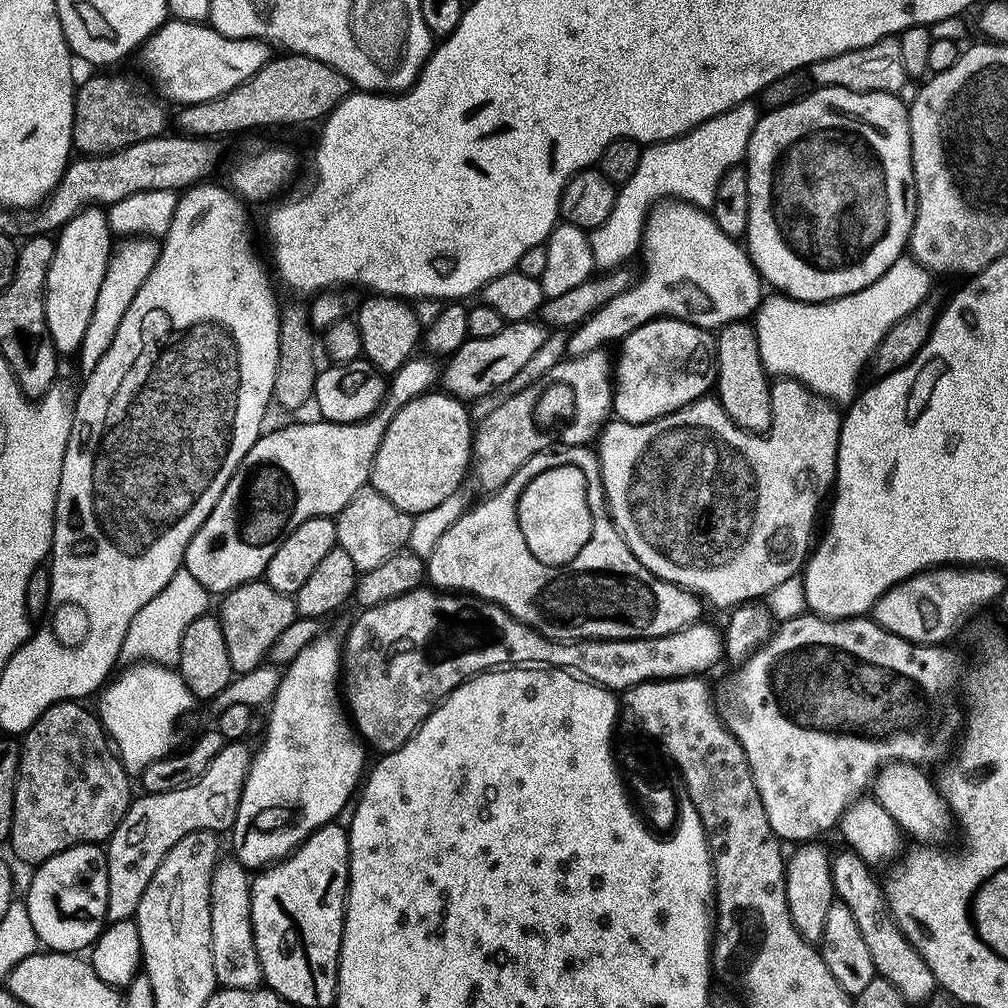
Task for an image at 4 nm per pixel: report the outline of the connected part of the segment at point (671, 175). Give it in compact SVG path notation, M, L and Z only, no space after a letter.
M755 103L735 104L730 110L702 122L685 136L647 145L638 158L634 178L619 185L610 218L606 218L602 226L591 229L588 241L593 265L600 270L627 265L628 259L641 251L644 223L659 201L685 200L697 208L711 209L718 184L722 182L726 170L737 167L747 157L748 143L761 115L761 109Z

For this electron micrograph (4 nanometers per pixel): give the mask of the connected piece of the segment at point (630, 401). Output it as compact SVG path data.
M657 318L638 326L625 336L620 348L620 361L614 364L614 412L619 419L631 424L645 424L677 412L688 404L701 399L714 384L714 344L705 329L684 320Z

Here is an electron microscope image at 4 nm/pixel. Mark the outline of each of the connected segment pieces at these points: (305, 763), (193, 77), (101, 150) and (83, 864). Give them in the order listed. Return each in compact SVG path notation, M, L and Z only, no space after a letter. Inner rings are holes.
M321 634L310 641L283 669L280 685L267 709L269 711L268 729L264 732L264 745L258 750L255 749L252 765L248 767L248 777L242 790L236 821L232 823L230 829L232 848L236 851L233 852L235 859L249 870L260 870L284 859L315 828L333 823L339 817L336 815L344 807L346 807L345 809L349 807L350 801L365 775L365 745L362 743L349 713L341 704L342 696L338 691L338 677L341 672L341 641L339 639L336 641L334 637L327 636L327 634Z
M172 18L144 41L139 49L138 57L140 56L140 64L144 67L145 74L152 79L153 85L151 84L151 87L165 101L173 100L176 106L183 106L206 102L210 98L218 98L222 94L226 94L226 90L234 90L234 86L246 82L246 78L250 78L258 70L262 70L262 66L268 63L270 59L268 52L270 52L269 45L262 40L230 38L218 34L207 23L191 24L184 20Z
M92 76L85 84L81 83L77 87L74 102L73 149L85 156L105 156L118 150L126 150L126 146L134 146L134 142L146 142L146 138L165 135L164 123L167 120L169 123L170 116L164 113L165 105L147 87L145 88L131 84L124 76Z
M79 844L70 850L62 850L62 854L54 854L54 858L39 865L35 872L26 903L39 943L54 952L83 953L96 943L108 915L108 858L105 849L98 844Z

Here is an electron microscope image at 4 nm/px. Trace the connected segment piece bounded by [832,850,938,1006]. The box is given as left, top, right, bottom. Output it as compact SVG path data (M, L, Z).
M851 850L843 851L832 856L832 887L839 901L846 905L850 914L854 914L854 922L858 922L858 930L862 930L870 958L874 958L877 976L886 978L886 982L894 982L894 986L898 986L902 998L910 1006L930 999L932 991L937 991L938 988L934 974L930 966L926 966L922 954L918 954L918 950L910 946L888 912L881 881L872 877L873 869L859 854Z

